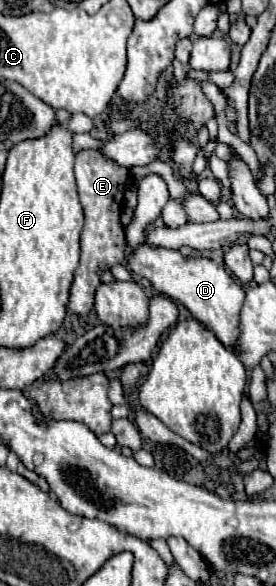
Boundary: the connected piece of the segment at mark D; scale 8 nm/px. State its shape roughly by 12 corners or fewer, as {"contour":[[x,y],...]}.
{"contour":[[147,243],[133,273],[237,349],[245,287],[205,257]]}

